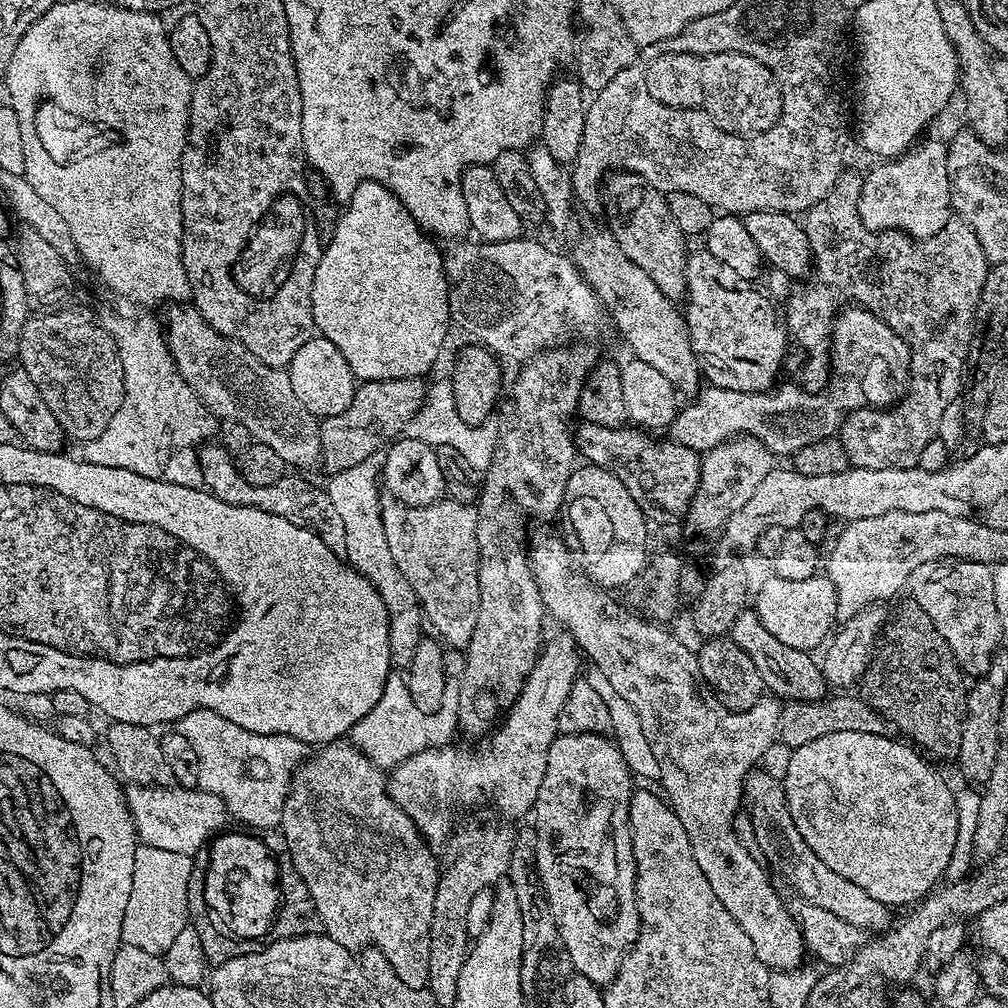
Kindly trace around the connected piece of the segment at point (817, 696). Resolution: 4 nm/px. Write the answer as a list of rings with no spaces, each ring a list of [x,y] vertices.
[[[745,610],[738,614],[730,639],[742,646],[746,654],[750,654],[750,662],[758,666],[758,674],[762,674],[762,682],[769,693],[788,702],[822,700],[829,695],[830,685],[817,657],[807,656],[803,647],[778,642],[778,638],[774,638],[774,634],[762,626],[762,618],[758,618],[755,610]]]

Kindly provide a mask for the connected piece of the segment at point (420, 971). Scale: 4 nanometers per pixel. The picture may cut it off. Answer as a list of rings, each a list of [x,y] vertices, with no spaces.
[[[333,742],[323,745],[317,752],[320,753],[317,756],[315,753],[311,759],[301,764],[296,773],[293,774],[292,786],[288,789],[288,797],[282,806],[279,829],[286,838],[287,856],[292,860],[298,874],[301,875],[306,884],[311,903],[316,903],[316,912],[320,915],[321,922],[328,927],[325,928],[327,936],[334,938],[334,942],[338,942],[338,946],[346,946],[354,954],[371,947],[382,950],[382,954],[388,956],[390,966],[394,966],[394,970],[402,978],[402,982],[406,982],[406,986],[427,988],[428,967],[430,966],[430,922],[434,918],[436,884],[442,875],[441,869],[439,867],[436,869],[436,860],[432,857],[433,849],[429,847],[424,837],[420,835],[420,831],[416,829],[416,823],[413,822],[412,817],[407,816],[388,795],[385,769],[367,760],[355,743]]]

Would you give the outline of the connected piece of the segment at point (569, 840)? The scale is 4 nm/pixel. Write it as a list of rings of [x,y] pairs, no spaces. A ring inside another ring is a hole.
[[[583,730],[580,733],[563,733],[557,735],[556,741],[550,746],[546,762],[546,778],[542,778],[540,793],[534,805],[534,813],[536,812],[536,824],[534,823],[536,859],[534,863],[536,873],[540,875],[542,895],[548,901],[548,911],[551,912],[552,920],[558,926],[558,934],[562,934],[562,942],[570,954],[573,969],[599,986],[611,984],[618,974],[620,965],[624,963],[626,953],[640,939],[640,915],[636,905],[636,851],[632,849],[632,829],[628,827],[628,810],[634,791],[632,782],[634,782],[634,776],[629,771],[614,739],[599,736],[598,733],[589,732],[589,730]]]

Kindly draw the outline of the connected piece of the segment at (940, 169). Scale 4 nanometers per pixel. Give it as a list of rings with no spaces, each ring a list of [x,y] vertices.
[[[942,139],[928,140],[925,144],[917,143],[911,150],[895,157],[891,162],[880,162],[872,173],[864,176],[864,185],[858,198],[858,214],[867,228],[883,231],[895,228],[909,236],[923,238],[938,234],[953,215],[952,191],[948,177],[948,145]]]

